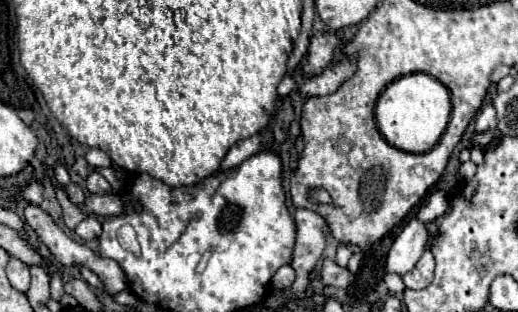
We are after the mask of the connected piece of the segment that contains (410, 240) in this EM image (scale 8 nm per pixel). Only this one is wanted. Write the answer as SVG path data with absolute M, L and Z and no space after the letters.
M412 219L404 227L404 231L394 239L388 251L386 273L396 273L404 277L408 271L412 271L424 253L426 241L428 241L426 225L422 225L418 219Z

